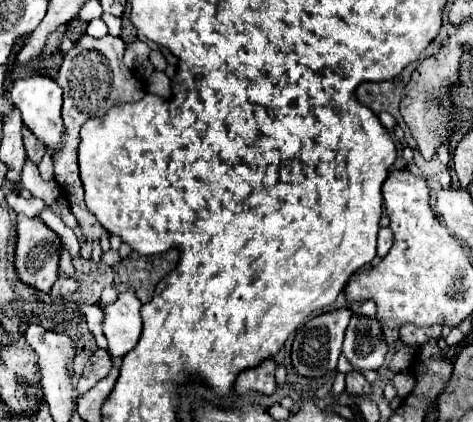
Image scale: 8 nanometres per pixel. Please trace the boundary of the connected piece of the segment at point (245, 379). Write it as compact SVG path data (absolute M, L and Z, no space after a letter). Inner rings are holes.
M272 360L262 362L262 366L258 366L258 368L244 370L244 372L236 378L236 384L234 384L236 394L238 394L238 396L244 396L244 394L248 394L250 390L262 392L262 394L268 394L268 396L274 394L274 390L276 390L274 370L276 370L276 364L274 364Z

